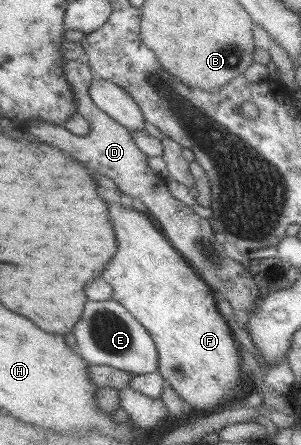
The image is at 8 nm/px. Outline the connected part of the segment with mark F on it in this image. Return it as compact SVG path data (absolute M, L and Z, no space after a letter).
M109 204L109 218L115 230L119 250L101 276L113 288L111 299L122 304L153 337L158 352L158 372L183 400L199 411L200 415L209 414L219 406L242 399L237 393L239 383L243 379L240 378L239 367L241 355L237 350L238 346L235 345L234 332L218 311L213 297L214 291L186 258L173 248L169 239L157 231L155 224L143 211L129 210L119 204Z

